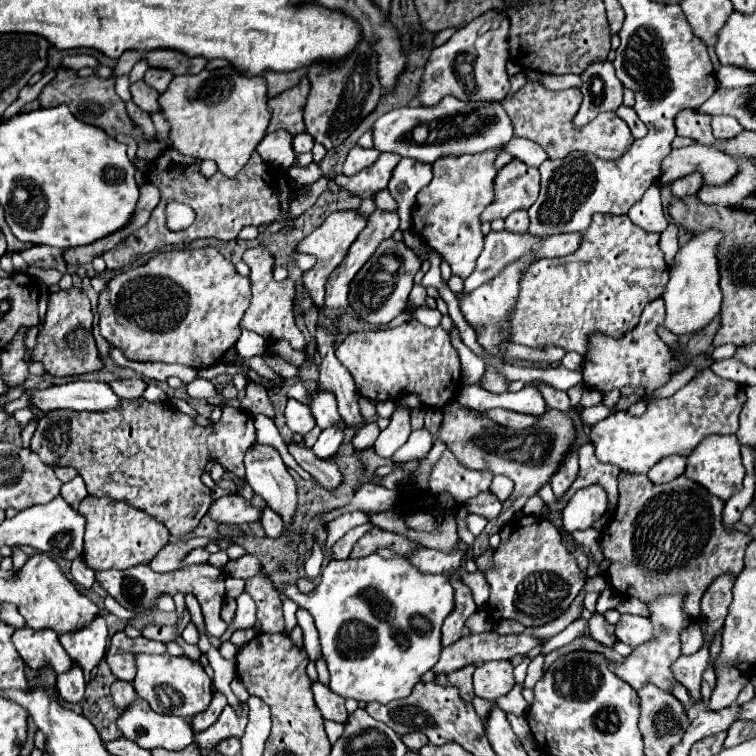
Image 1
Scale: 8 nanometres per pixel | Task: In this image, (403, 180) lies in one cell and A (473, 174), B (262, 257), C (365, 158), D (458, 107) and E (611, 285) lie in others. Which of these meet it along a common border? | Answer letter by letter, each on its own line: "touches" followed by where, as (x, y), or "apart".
A: touches (417, 194)
B: apart
C: apart
D: touches (417, 159)
E: apart

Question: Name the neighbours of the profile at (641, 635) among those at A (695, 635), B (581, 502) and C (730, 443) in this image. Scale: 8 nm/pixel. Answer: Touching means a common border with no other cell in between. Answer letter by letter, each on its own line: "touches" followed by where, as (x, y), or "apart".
A: apart
B: apart
C: apart

